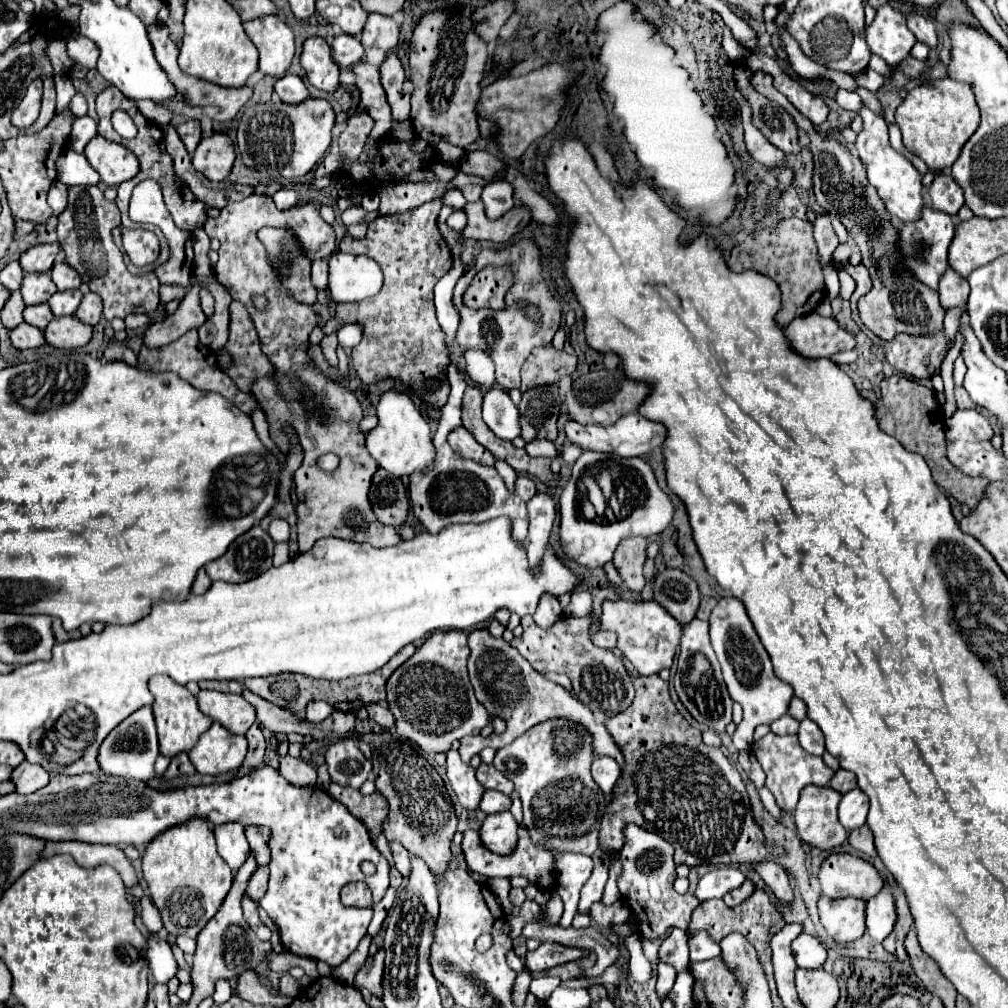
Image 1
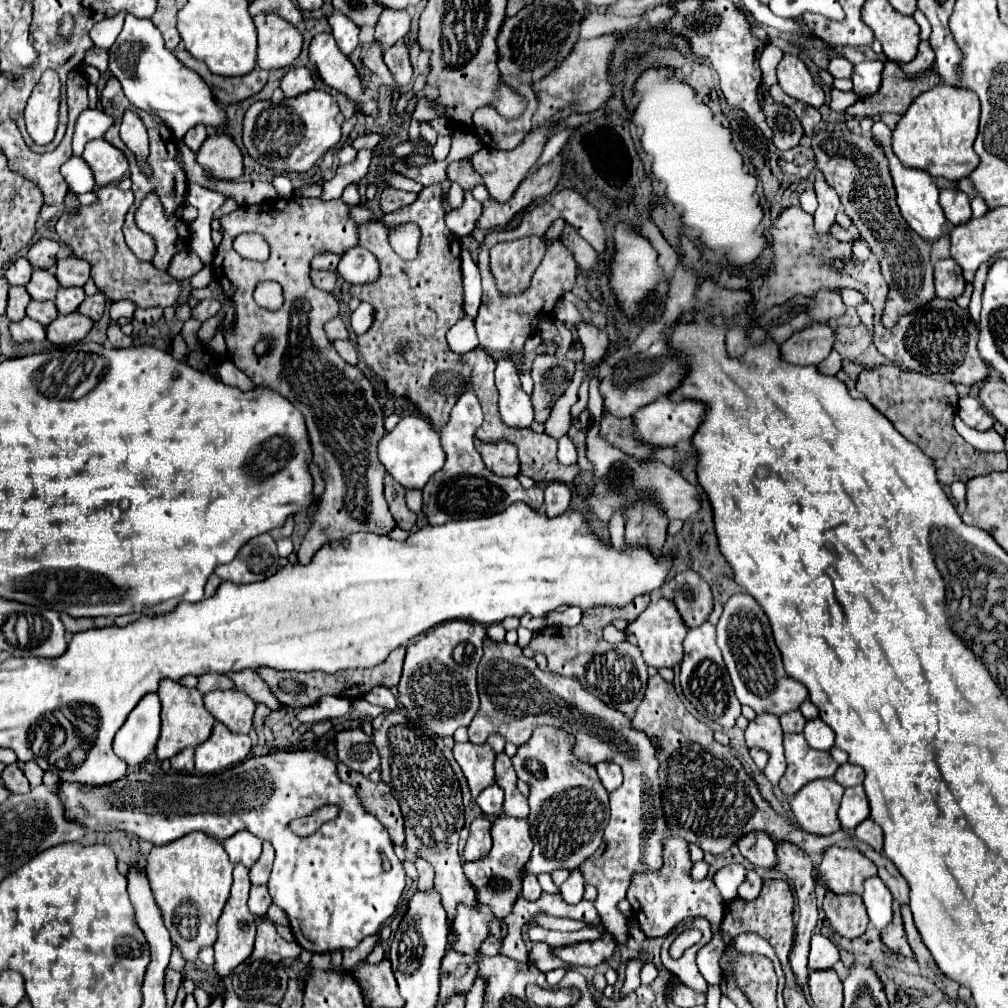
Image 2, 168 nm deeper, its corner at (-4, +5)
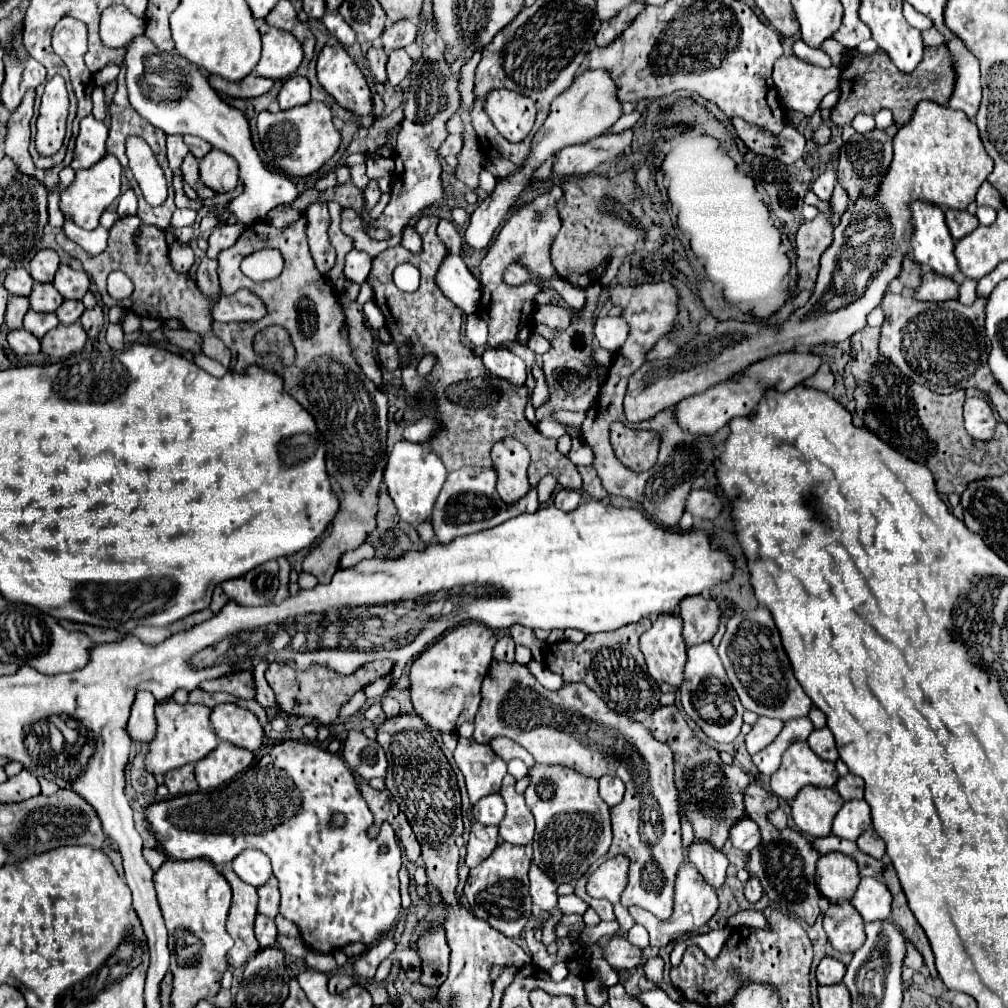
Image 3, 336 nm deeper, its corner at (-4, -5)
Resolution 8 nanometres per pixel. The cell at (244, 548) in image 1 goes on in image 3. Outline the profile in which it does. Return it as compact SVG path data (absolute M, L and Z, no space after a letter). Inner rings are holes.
M270 560L256 568L252 568L248 574L226 580L222 584L222 590L228 598L236 600L244 606L262 606L270 604L276 590L278 590L278 562Z

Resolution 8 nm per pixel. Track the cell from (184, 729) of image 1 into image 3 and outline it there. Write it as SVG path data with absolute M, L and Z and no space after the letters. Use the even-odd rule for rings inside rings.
M168 698L156 706L158 734L156 740L148 748L146 768L152 774L166 774L172 768L180 768L184 764L192 764L208 756L216 744L220 742L216 732L210 726L210 708L204 704L178 704L174 698Z

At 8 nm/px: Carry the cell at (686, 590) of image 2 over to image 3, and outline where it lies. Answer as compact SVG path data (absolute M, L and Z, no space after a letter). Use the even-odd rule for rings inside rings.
M692 596L680 602L680 618L684 620L686 644L694 646L708 642L716 634L720 624L720 608L712 598Z

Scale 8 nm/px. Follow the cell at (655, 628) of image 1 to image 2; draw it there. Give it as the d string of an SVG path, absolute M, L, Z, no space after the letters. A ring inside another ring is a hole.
M660 598L658 602L650 602L650 606L628 626L628 632L636 636L636 644L642 650L642 658L646 666L654 668L674 668L676 664L682 662L684 650L682 650L682 640L688 632L686 624L682 622L682 616L678 614L674 602Z

